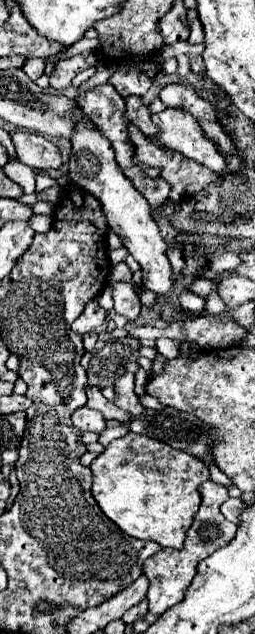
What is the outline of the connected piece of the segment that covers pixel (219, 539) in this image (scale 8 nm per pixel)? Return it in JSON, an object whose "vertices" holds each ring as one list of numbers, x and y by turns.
{"vertices":[[203,482,199,486,199,494,201,494,201,506,199,506,199,512,195,514,195,520,193,520,193,524,191,524,191,528,187,532,183,548,181,550,163,548,155,556,151,556,151,560,147,560,147,564,143,564,143,574,149,580,149,592,147,592,149,612,153,612,157,616,183,600,185,590,189,588,189,584,191,584,191,580,195,576,197,564,203,558,207,558,211,552,215,552,217,548,227,546,235,536,237,526,233,522,229,522,219,510,219,506,229,498,227,488,223,488,219,484,213,484,213,482]]}

